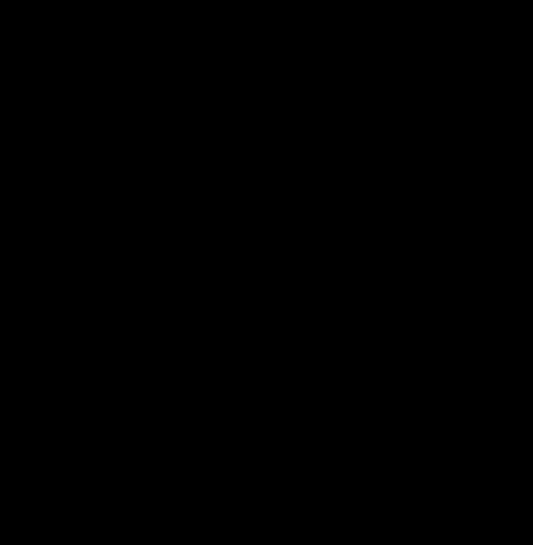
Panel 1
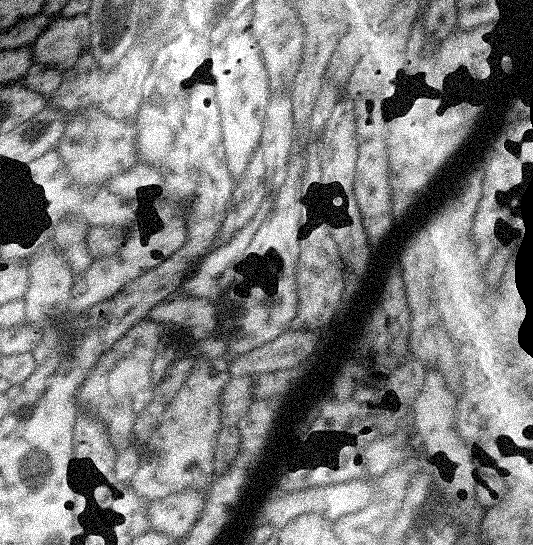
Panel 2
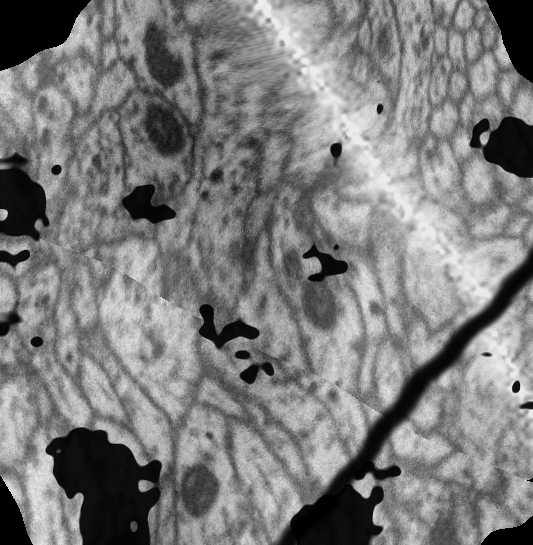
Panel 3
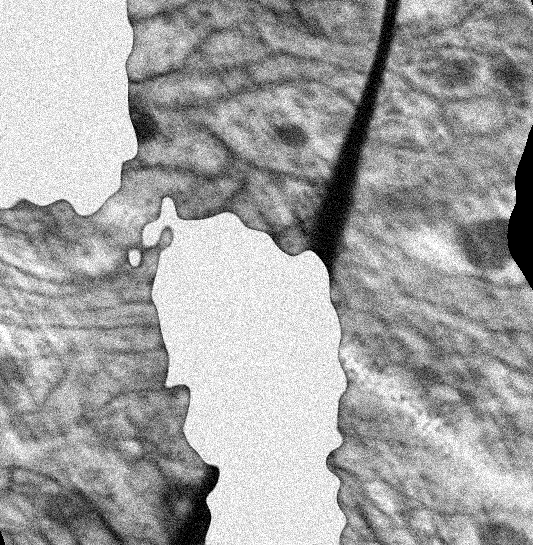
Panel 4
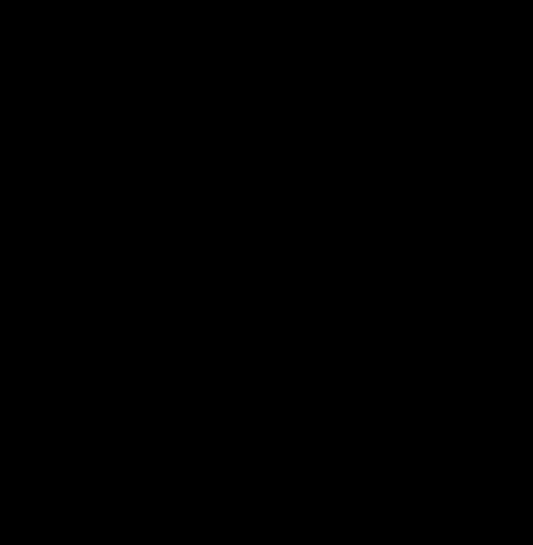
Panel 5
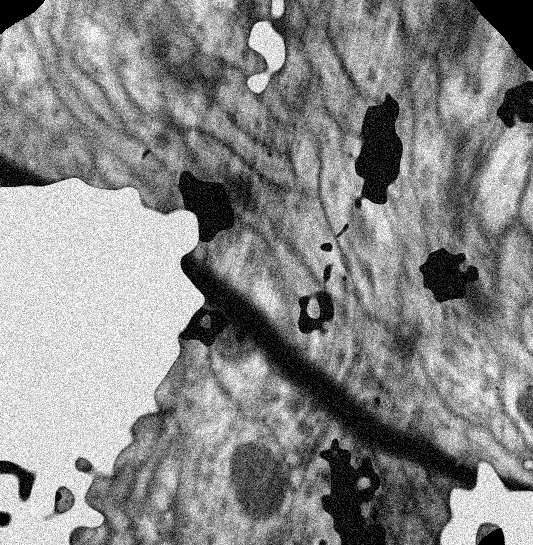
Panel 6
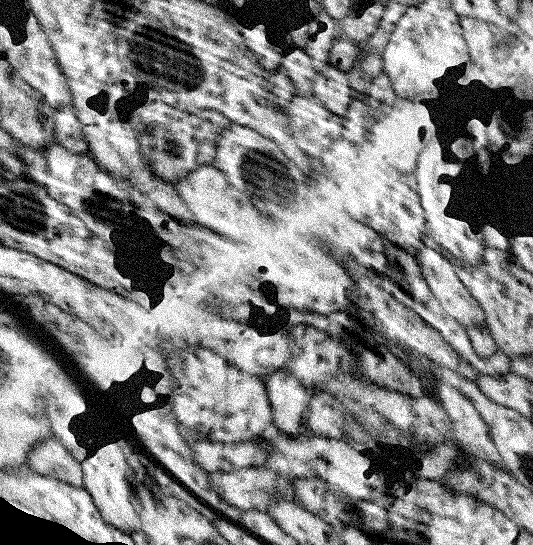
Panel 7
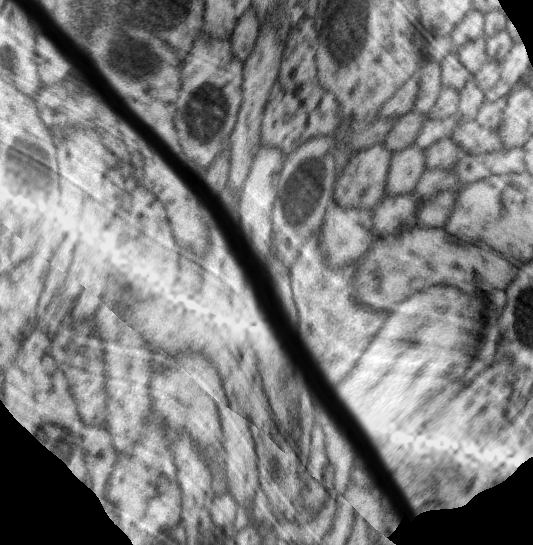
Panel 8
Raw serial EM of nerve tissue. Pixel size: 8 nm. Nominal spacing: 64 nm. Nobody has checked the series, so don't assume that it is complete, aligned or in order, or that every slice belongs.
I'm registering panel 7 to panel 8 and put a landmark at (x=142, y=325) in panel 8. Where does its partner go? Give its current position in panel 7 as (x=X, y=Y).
(x=240, y=457)

